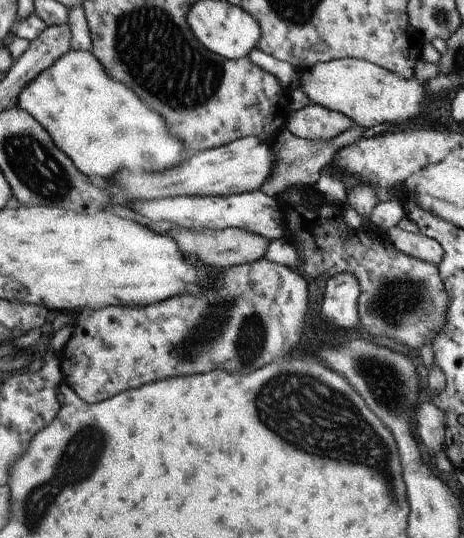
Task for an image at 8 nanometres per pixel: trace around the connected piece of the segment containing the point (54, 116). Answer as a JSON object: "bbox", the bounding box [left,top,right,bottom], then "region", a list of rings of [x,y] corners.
{"bbox":[16,50,183,181],"region":[[[68,50],[50,67],[39,71],[17,95],[16,106],[35,119],[51,137],[54,145],[62,150],[74,167],[85,176],[102,177],[105,181],[120,170],[158,173],[181,162],[183,144],[166,131],[160,115],[150,111],[129,87],[110,79],[98,60],[87,51]]]}

